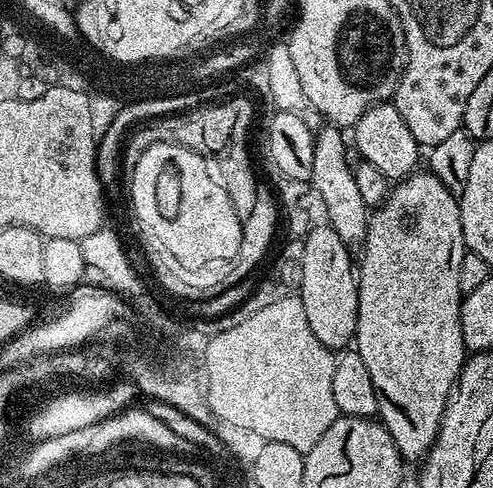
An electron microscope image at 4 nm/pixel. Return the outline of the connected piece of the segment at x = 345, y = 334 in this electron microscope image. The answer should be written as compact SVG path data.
M328 224L314 225L313 229L303 239L303 252L300 263L299 297L303 304L303 312L315 340L330 348L345 348L354 341L357 332L357 279L355 264L349 260L350 249L346 247L339 236Z

